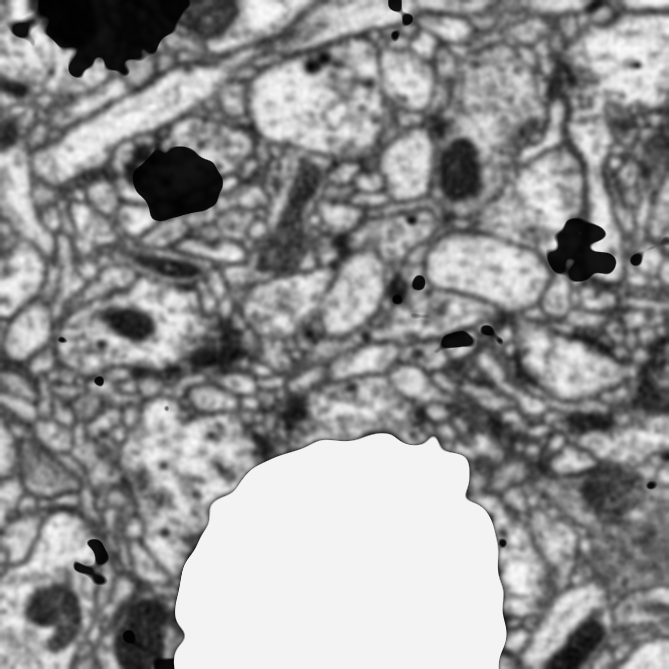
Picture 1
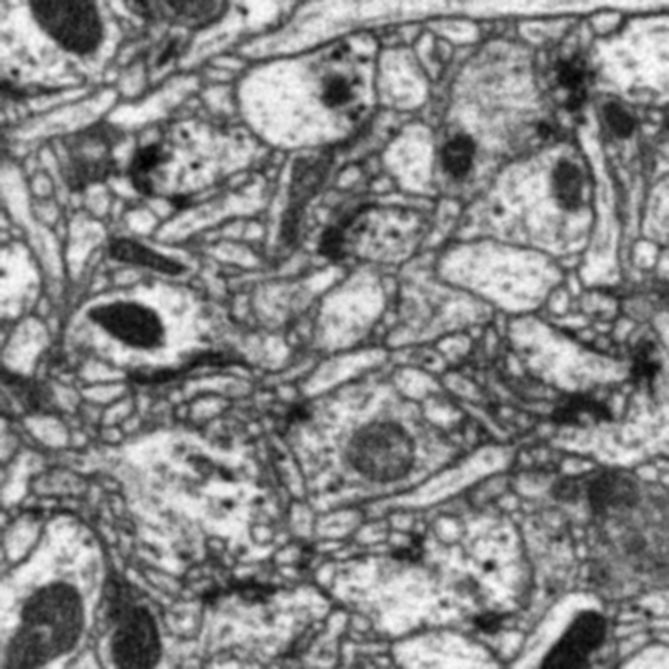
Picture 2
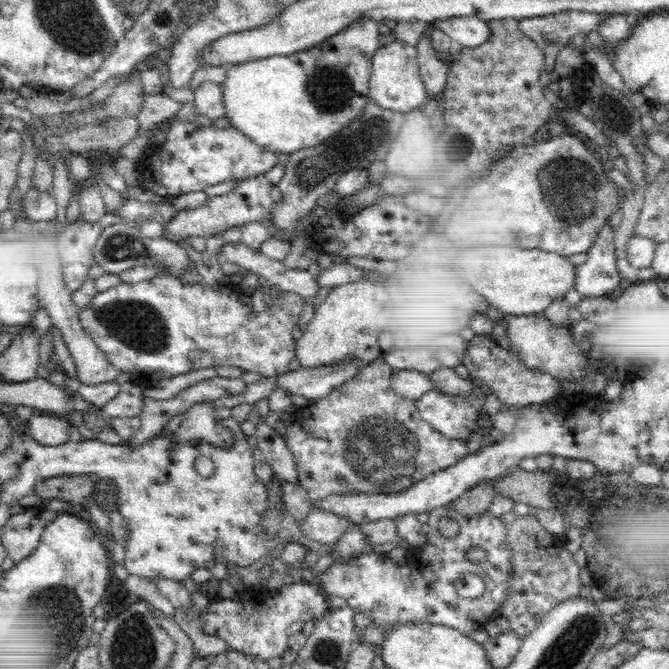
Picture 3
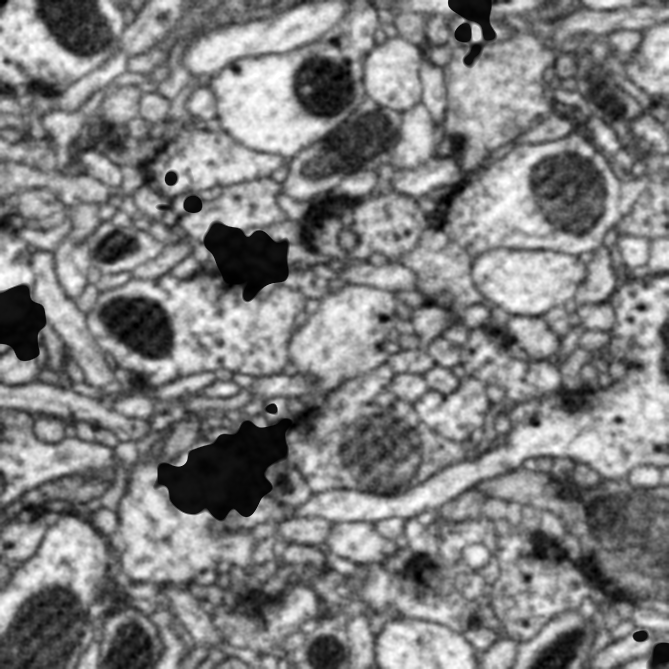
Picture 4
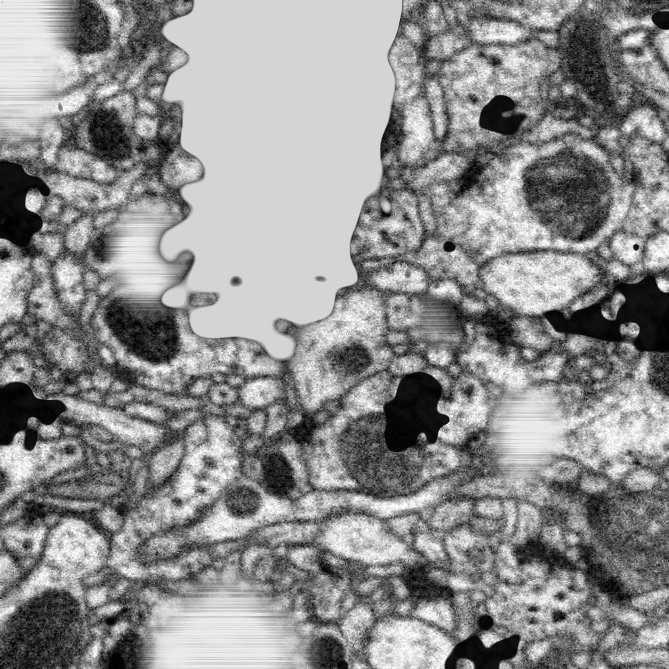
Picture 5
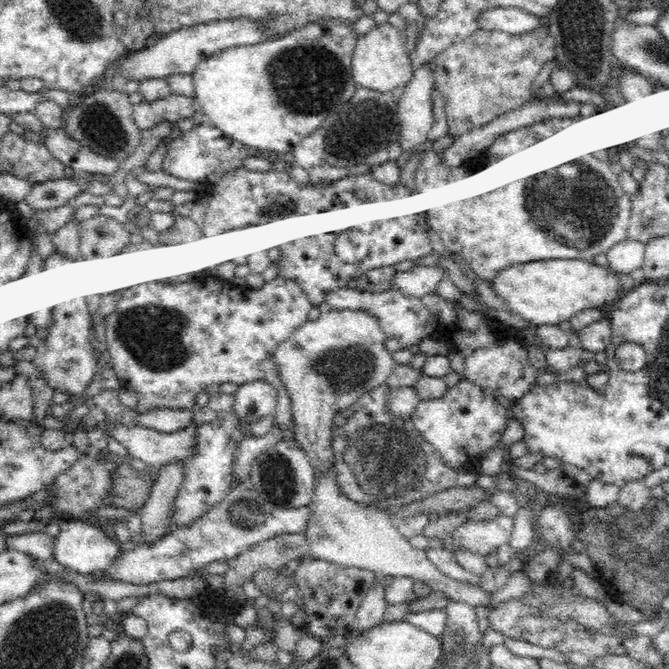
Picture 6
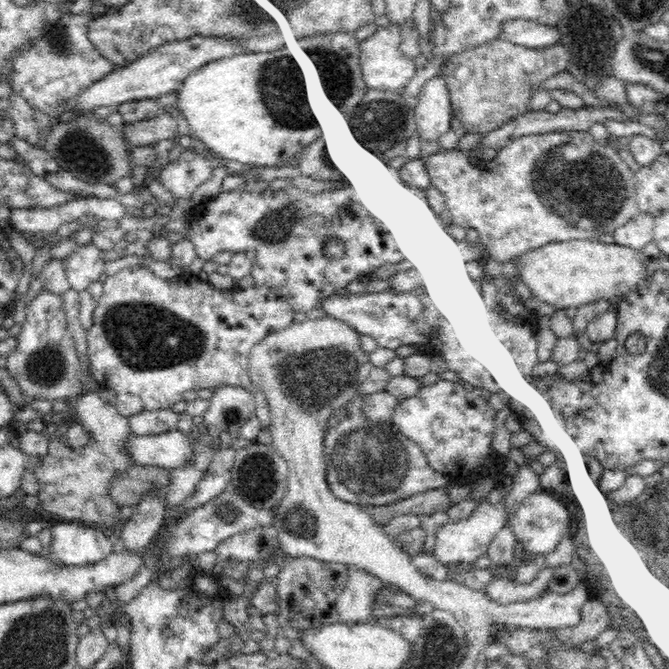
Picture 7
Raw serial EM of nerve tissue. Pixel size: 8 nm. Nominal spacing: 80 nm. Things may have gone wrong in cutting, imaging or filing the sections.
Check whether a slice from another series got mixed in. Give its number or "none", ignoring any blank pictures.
none

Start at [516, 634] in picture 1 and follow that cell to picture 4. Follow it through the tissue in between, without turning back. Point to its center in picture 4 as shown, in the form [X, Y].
[501, 655]

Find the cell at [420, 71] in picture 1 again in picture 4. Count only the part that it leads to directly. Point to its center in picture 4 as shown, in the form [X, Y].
[392, 73]

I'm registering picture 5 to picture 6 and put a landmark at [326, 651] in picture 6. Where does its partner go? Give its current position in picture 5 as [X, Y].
[322, 637]

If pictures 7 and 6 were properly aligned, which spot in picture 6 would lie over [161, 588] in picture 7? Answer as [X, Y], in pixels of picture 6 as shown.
[176, 595]

